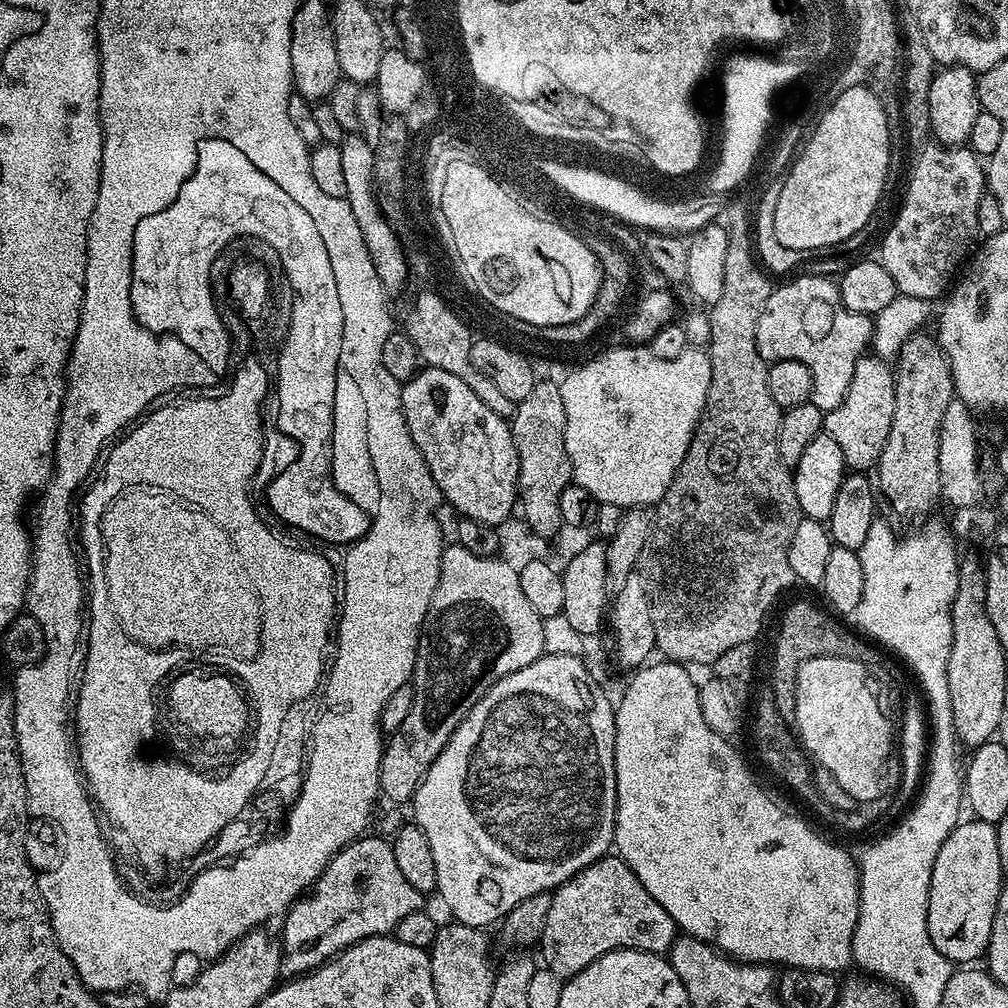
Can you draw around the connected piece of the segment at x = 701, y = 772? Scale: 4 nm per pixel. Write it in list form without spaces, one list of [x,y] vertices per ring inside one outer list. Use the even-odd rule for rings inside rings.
[[[660,662],[664,664],[649,663],[647,666],[641,667],[635,673],[636,676],[628,684],[628,689],[624,692],[624,697],[618,700],[615,705],[616,710],[616,838],[614,841],[615,851],[620,859],[626,862],[626,866],[630,866],[630,870],[634,870],[634,874],[638,874],[638,882],[642,882],[642,886],[646,886],[646,890],[650,890],[650,894],[654,894],[654,898],[662,906],[662,910],[666,910],[666,914],[670,914],[670,918],[674,918],[677,929],[681,933],[693,936],[699,940],[704,940],[708,944],[713,944],[715,948],[719,948],[725,956],[731,956],[734,960],[742,960],[746,964],[766,964],[769,966],[777,966],[776,964],[789,964],[792,970],[807,970],[808,972],[830,972],[840,974],[847,964],[853,963],[852,958],[852,939],[854,938],[854,930],[858,922],[858,910],[860,909],[860,873],[858,871],[857,861],[844,848],[839,848],[836,844],[831,844],[824,836],[819,836],[806,821],[800,816],[795,816],[792,812],[787,812],[784,808],[779,808],[762,789],[756,785],[756,780],[752,777],[750,769],[744,765],[744,760],[739,756],[737,749],[733,747],[728,740],[721,737],[714,730],[710,730],[710,726],[706,726],[706,718],[702,718],[702,706],[700,705],[700,689],[697,681],[692,681],[692,676],[687,667],[675,662]]]

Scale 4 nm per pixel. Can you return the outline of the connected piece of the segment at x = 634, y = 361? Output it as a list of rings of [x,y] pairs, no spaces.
[[[644,346],[630,348],[612,348],[609,352],[597,355],[600,364],[620,364],[620,370],[610,370],[610,384],[602,384],[602,392],[616,390],[626,392],[620,396],[598,396],[602,392],[582,392],[590,396],[562,396],[566,402],[566,454],[570,458],[572,478],[582,490],[590,490],[600,504],[618,506],[622,509],[643,508],[659,504],[666,494],[692,436],[696,433],[696,423],[704,413],[704,403],[710,390],[710,362],[707,351],[689,347],[687,352],[678,354],[678,358],[663,360],[654,358],[654,354]]]

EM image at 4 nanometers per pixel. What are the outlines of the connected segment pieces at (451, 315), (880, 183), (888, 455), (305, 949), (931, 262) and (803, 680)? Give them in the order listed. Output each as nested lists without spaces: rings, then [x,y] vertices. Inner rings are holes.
[[[435,292],[420,296],[419,304],[415,304],[414,309],[407,309],[403,313],[403,331],[407,332],[414,346],[418,346],[418,354],[427,367],[447,370],[449,374],[462,378],[462,382],[466,382],[466,386],[470,386],[474,394],[478,394],[478,398],[482,398],[482,402],[486,402],[486,406],[494,410],[494,414],[510,418],[516,412],[516,403],[500,393],[494,387],[494,382],[490,382],[490,378],[485,378],[475,368],[474,358],[470,358],[474,333],[460,321],[459,314],[443,300],[444,298],[443,295]]]
[[[867,87],[846,90],[815,121],[816,129],[807,137],[806,143],[792,160],[784,185],[778,195],[778,206],[774,213],[774,234],[782,246],[792,250],[812,250],[832,248],[851,236],[856,236],[868,224],[868,219],[880,204],[880,195],[886,191],[886,174],[890,162],[890,134],[887,116],[889,109],[884,108],[881,98]]]
[[[917,332],[895,357],[894,422],[890,422],[890,438],[886,438],[886,446],[882,446],[880,461],[874,469],[879,495],[888,499],[898,516],[922,516],[941,499],[938,438],[942,418],[954,399],[954,389],[948,360],[935,335],[926,333]]]
[[[365,834],[358,840],[351,840],[341,852],[326,866],[312,887],[284,913],[284,940],[282,939],[282,955],[280,970],[285,977],[295,978],[321,968],[333,956],[344,952],[351,944],[365,940],[371,936],[387,936],[398,926],[398,922],[406,914],[410,914],[422,904],[421,893],[406,882],[402,870],[398,870],[398,862],[392,857],[392,846],[387,839]]]
[[[931,143],[917,154],[912,168],[910,164],[900,210],[878,253],[880,263],[889,271],[901,295],[929,302],[945,295],[958,266],[971,253],[979,235],[978,206],[986,190],[985,165],[971,148]]]
[[[823,656],[814,658],[812,664],[808,664],[800,674],[800,722],[795,726],[798,738],[812,748],[815,763],[830,770],[847,794],[858,801],[867,800],[869,796],[876,798],[877,771],[881,768],[881,761],[884,761],[885,753],[889,752],[889,743],[894,737],[894,725],[891,720],[883,717],[883,707],[885,704],[878,704],[867,689],[859,662],[851,664],[850,659],[828,660]]]

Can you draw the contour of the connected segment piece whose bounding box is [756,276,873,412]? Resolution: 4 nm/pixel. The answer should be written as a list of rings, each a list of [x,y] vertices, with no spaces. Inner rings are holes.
[[[800,276],[789,284],[773,287],[770,298],[766,298],[766,306],[756,323],[756,345],[758,354],[766,361],[793,360],[802,362],[810,370],[814,378],[811,404],[818,410],[829,412],[846,398],[846,390],[850,390],[850,382],[854,378],[854,366],[858,366],[858,358],[869,351],[872,343],[873,321],[869,317],[858,314],[854,310],[846,310],[839,303],[840,290],[824,276]]]

